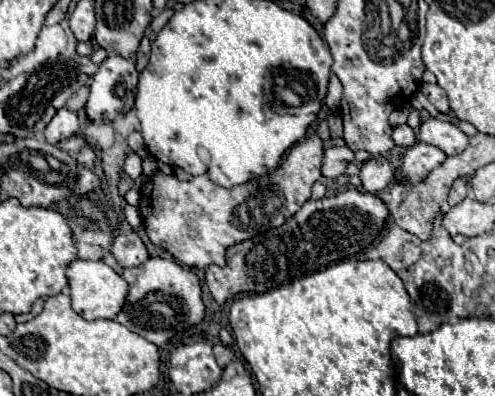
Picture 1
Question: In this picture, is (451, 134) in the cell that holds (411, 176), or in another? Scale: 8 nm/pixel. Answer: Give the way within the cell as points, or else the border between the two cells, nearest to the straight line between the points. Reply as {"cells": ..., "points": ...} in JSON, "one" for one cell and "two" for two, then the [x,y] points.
{"cells":"two","points":[[417,141],[425,142],[426,144],[433,144],[434,146],[440,148],[440,150],[443,150],[447,154],[447,156]]}

